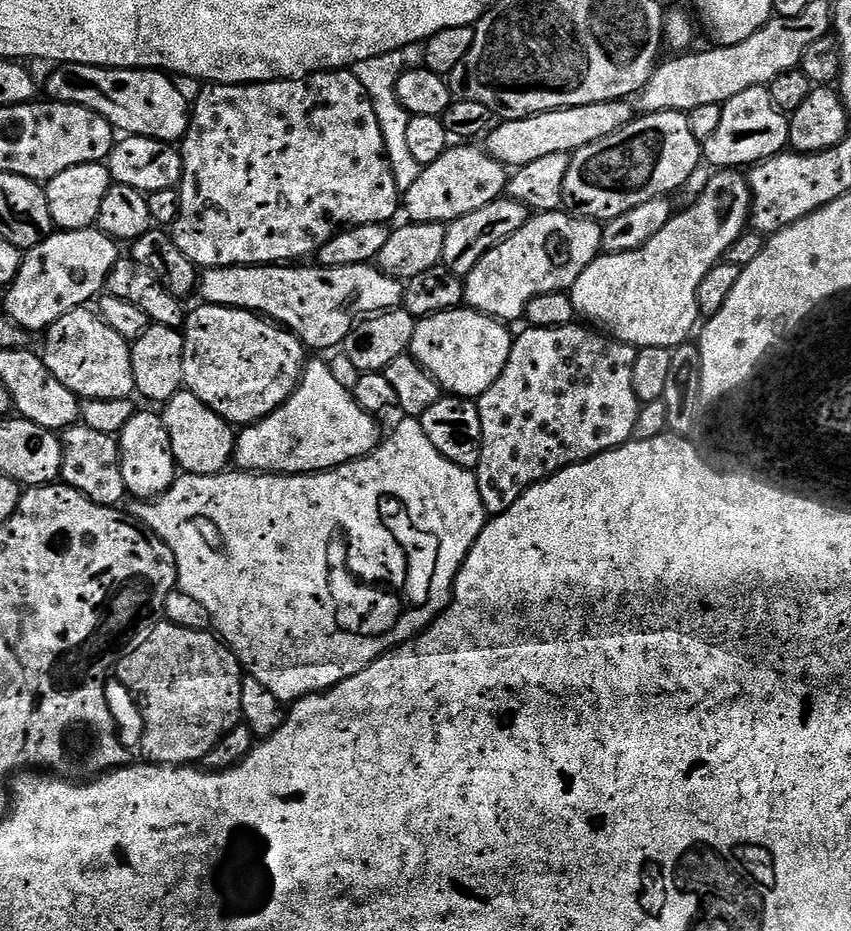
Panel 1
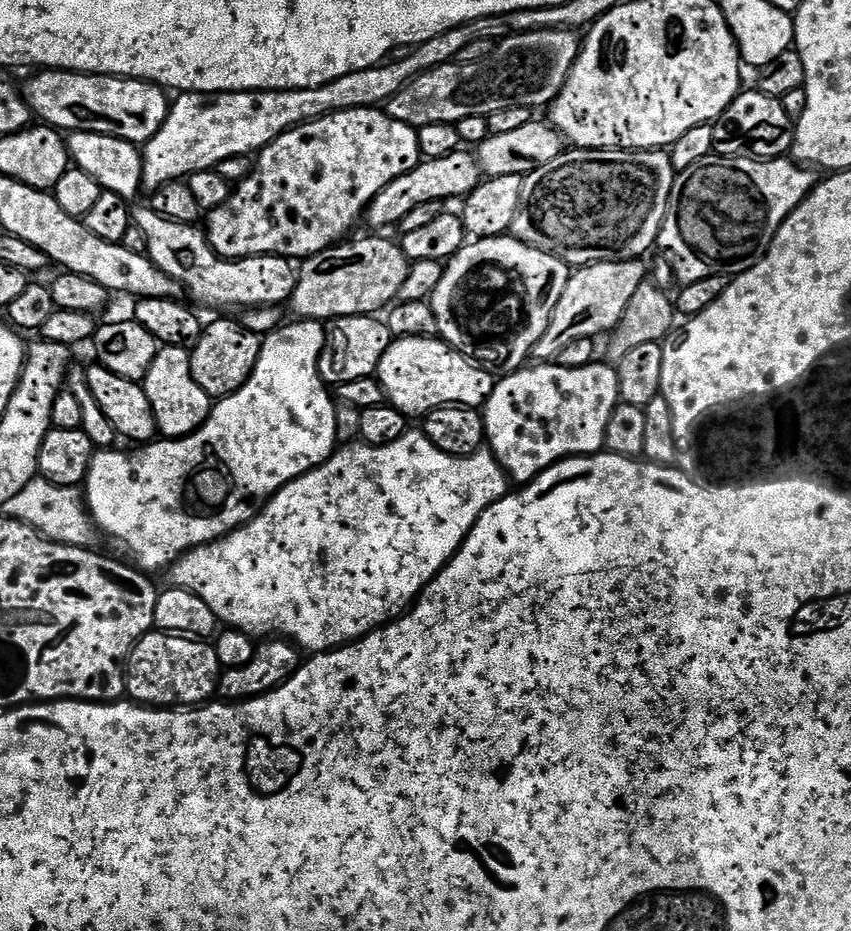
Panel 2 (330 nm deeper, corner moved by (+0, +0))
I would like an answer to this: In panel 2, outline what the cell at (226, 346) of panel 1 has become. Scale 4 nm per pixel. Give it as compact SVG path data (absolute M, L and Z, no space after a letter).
M216 320L205 327L200 334L200 341L191 349L192 373L194 382L206 390L206 394L213 398L223 398L238 391L250 378L254 366L258 362L261 337L243 323L232 320Z

